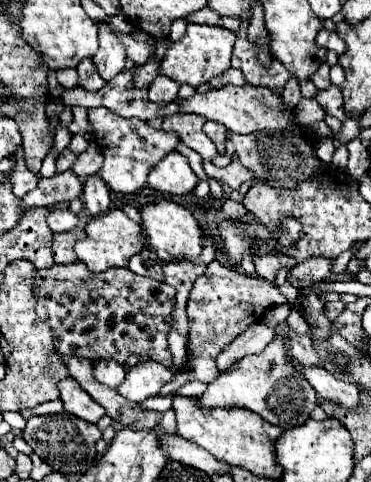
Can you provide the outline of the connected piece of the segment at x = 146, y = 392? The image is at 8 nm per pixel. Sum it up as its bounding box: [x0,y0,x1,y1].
[120,360,174,402]

